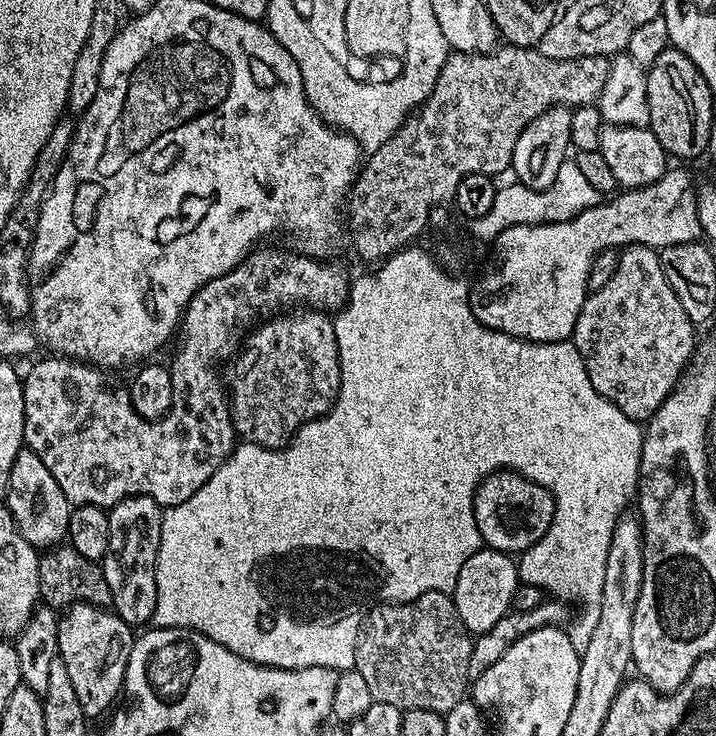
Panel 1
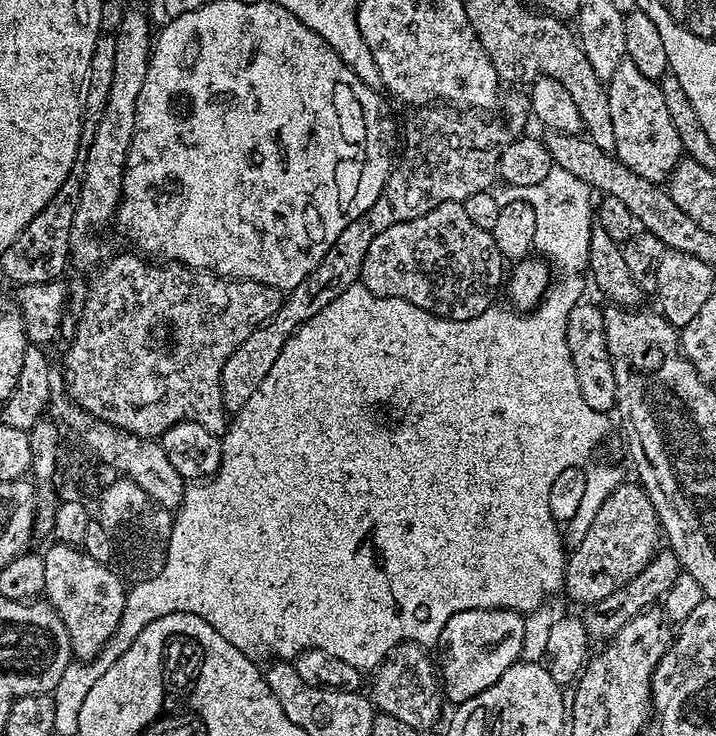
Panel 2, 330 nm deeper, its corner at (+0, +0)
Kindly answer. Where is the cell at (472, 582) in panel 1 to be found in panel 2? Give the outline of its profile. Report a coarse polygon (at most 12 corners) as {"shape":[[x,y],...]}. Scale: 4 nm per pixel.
{"shape":[[454,614],[438,641],[447,703],[494,686],[520,660],[524,616]]}

